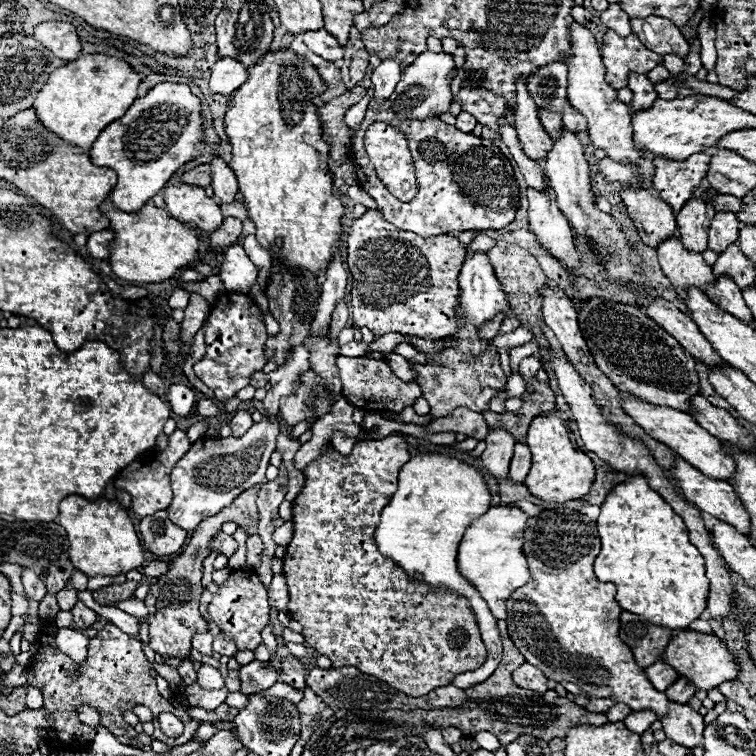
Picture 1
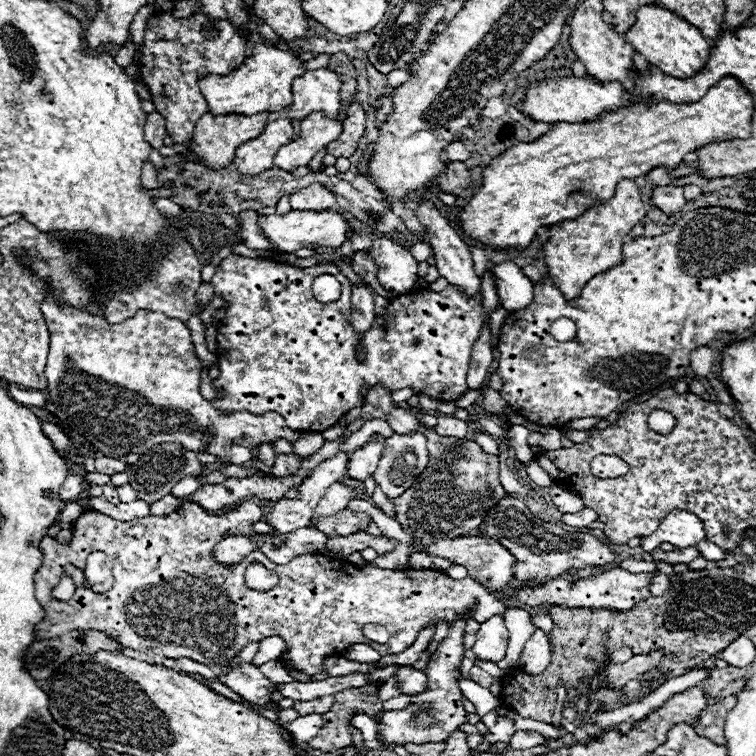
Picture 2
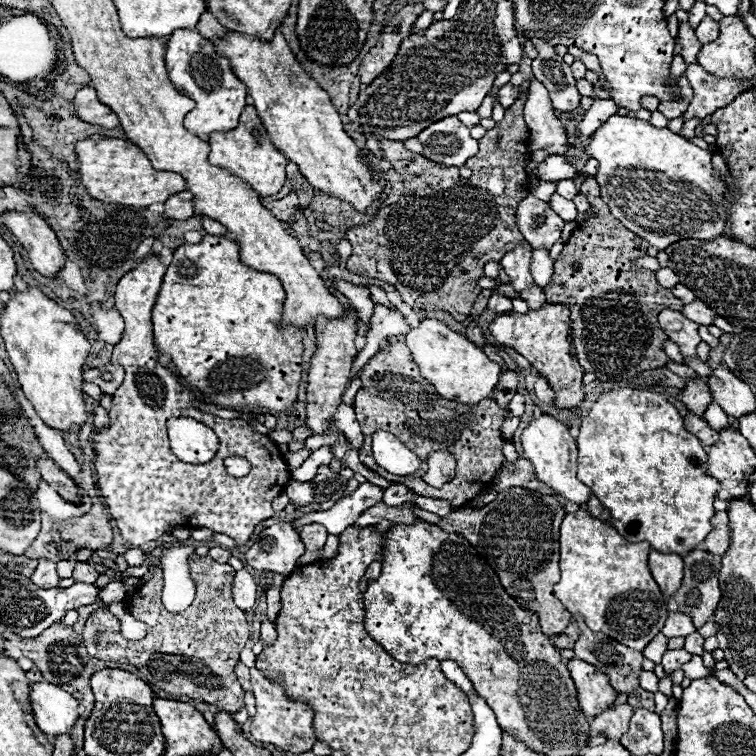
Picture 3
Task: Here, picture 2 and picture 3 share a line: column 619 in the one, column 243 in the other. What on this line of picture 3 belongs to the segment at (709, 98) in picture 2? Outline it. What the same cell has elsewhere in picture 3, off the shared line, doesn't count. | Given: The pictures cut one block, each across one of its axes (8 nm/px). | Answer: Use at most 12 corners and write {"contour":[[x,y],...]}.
{"contour":[[254,106],[230,132],[210,134],[212,166],[272,196],[288,158]]}

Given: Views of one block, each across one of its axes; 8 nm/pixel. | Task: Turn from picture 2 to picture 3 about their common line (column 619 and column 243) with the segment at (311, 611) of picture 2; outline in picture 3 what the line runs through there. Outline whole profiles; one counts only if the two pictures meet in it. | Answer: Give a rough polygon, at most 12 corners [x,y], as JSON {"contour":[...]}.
{"contour":[[238,570],[232,584],[236,606],[250,610],[258,586],[252,574]]}

